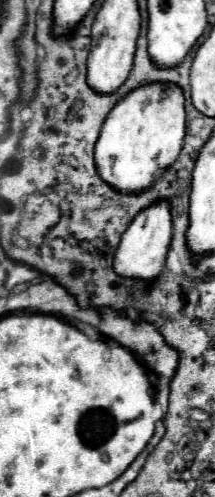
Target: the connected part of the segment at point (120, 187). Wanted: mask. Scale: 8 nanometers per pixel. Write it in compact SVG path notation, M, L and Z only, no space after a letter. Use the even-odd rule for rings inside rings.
M144 83L126 93L108 113L96 143L96 169L116 191L134 193L150 187L168 165L172 165L184 145L186 111L184 93L176 83Z

